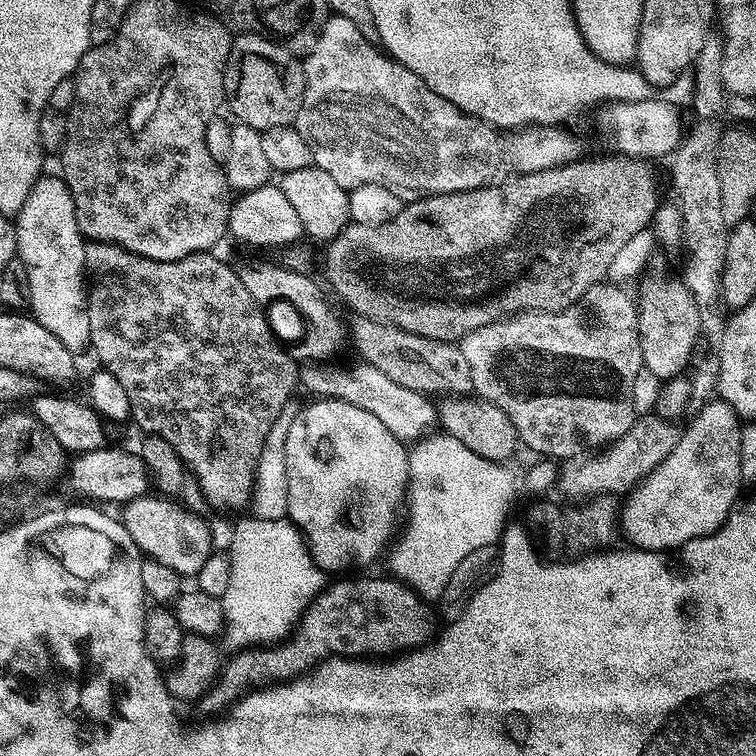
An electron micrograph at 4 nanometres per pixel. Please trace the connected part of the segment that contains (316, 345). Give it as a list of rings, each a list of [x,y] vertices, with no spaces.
[[[277,263],[268,264],[261,270],[241,273],[246,290],[261,306],[278,300],[288,300],[292,306],[296,306],[305,322],[304,337],[294,346],[297,353],[334,352],[340,346],[340,318],[332,310],[321,286],[308,275],[309,273],[292,271]]]

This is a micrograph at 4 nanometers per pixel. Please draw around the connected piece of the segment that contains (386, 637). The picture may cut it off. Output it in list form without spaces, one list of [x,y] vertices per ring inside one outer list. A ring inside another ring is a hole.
[[[368,576],[365,580],[344,580],[348,578],[340,578],[337,584],[329,583],[327,587],[321,590],[315,599],[309,603],[309,606],[303,612],[294,631],[287,638],[281,639],[279,642],[269,643],[267,646],[248,646],[240,652],[237,656],[227,657],[226,663],[223,665],[222,671],[215,684],[200,697],[198,707],[204,712],[218,712],[214,714],[223,713],[225,710],[231,709],[245,694],[251,693],[253,690],[263,689],[265,686],[280,685],[285,682],[291,682],[307,673],[309,670],[316,668],[318,664],[329,658],[396,658],[401,654],[408,654],[413,650],[425,647],[437,635],[438,627],[436,628],[436,620],[438,621],[438,612],[435,607],[415,588],[404,583],[403,579],[396,578],[396,580],[383,580],[380,576]]]

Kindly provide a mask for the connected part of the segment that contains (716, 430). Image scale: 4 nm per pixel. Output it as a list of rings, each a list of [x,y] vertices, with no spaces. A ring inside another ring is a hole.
[[[715,398],[693,415],[688,429],[679,433],[679,440],[664,461],[653,470],[643,483],[632,490],[618,516],[618,524],[628,535],[629,545],[645,552],[671,553],[686,542],[710,536],[724,525],[724,519],[732,513],[741,499],[740,487],[740,429],[741,417],[724,400]]]

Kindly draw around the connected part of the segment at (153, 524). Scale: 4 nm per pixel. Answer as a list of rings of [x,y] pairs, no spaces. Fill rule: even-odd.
[[[145,494],[123,505],[120,521],[147,559],[161,562],[181,577],[192,578],[211,555],[214,545],[207,524],[198,515],[173,504],[171,499]]]

